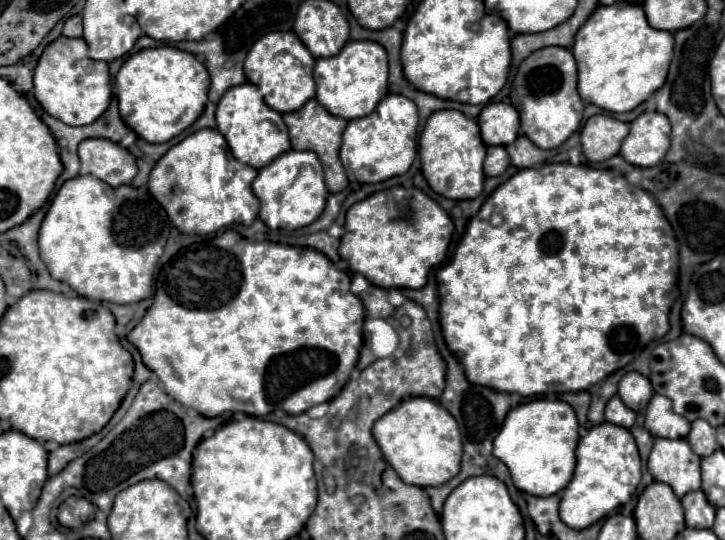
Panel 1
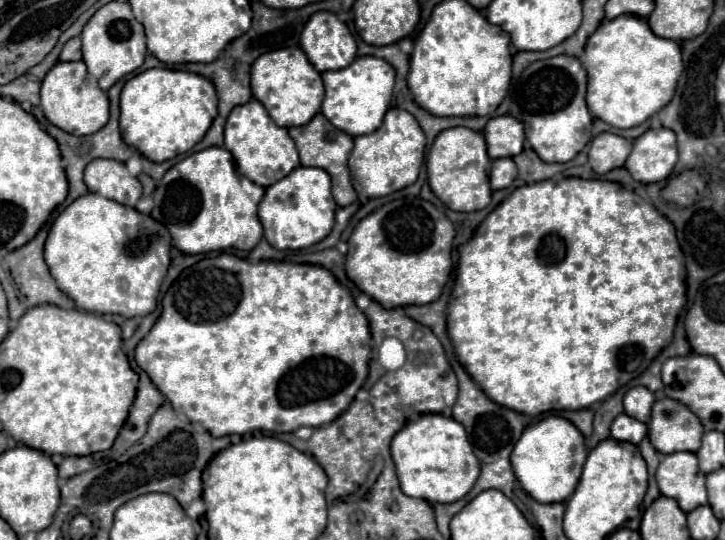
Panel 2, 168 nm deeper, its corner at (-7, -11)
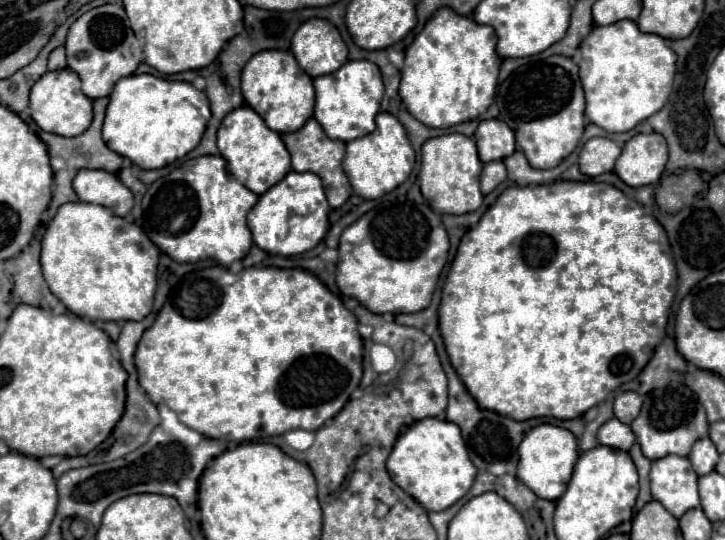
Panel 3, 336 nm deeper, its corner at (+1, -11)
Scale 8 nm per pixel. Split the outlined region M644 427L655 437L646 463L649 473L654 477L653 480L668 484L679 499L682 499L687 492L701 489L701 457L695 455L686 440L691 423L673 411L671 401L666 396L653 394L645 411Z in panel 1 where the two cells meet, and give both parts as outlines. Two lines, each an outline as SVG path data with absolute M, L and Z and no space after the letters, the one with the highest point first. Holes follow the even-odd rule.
M654 393L647 404L644 427L653 437L675 439L688 437L691 423L673 411L666 396Z
M655 437L646 464L649 473L654 477L653 480L668 484L679 499L682 499L687 492L701 489L701 457L695 455L686 437L675 439Z

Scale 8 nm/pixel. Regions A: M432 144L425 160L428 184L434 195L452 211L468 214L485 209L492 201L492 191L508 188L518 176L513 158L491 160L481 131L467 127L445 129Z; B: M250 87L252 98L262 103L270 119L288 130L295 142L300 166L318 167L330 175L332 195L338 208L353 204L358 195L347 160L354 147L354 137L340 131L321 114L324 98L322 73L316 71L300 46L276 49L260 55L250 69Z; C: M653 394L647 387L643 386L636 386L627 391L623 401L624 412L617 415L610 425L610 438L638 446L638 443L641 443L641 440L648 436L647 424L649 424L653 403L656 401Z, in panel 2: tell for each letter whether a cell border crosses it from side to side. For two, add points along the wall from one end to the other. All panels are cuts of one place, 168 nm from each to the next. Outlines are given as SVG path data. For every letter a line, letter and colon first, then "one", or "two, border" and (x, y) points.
A: two, border (492, 160), (489, 170), (489, 185), (492, 190)
B: two, border (319, 112), (304, 124), (291, 126), (287, 129)
C: two, border (624, 413), (635, 418), (646, 424)

